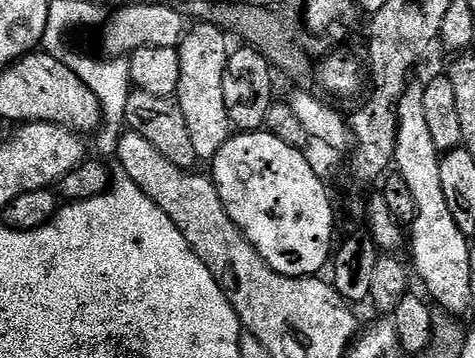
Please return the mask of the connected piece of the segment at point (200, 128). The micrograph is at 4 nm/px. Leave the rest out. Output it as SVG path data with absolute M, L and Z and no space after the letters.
M193 23L184 33L178 45L180 53L180 81L175 103L180 103L178 115L186 133L191 155L204 162L211 161L218 154L230 135L226 106L222 98L222 78L230 55L229 37L214 26Z

